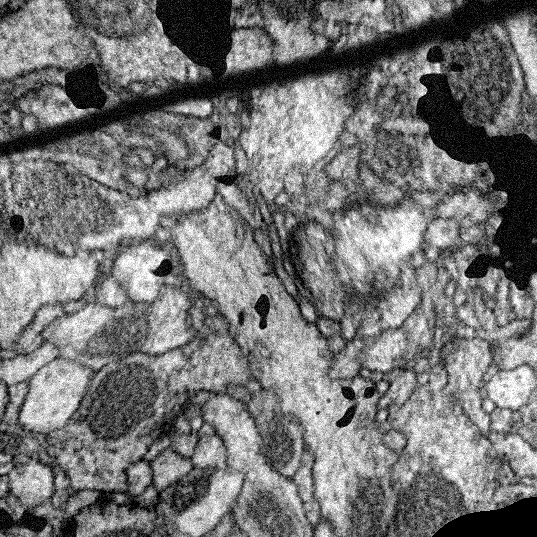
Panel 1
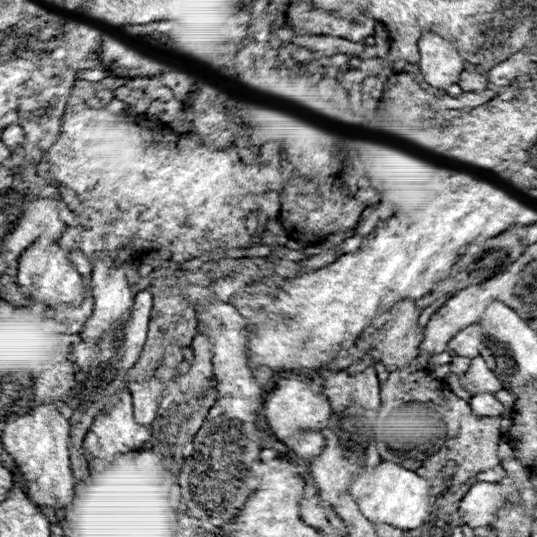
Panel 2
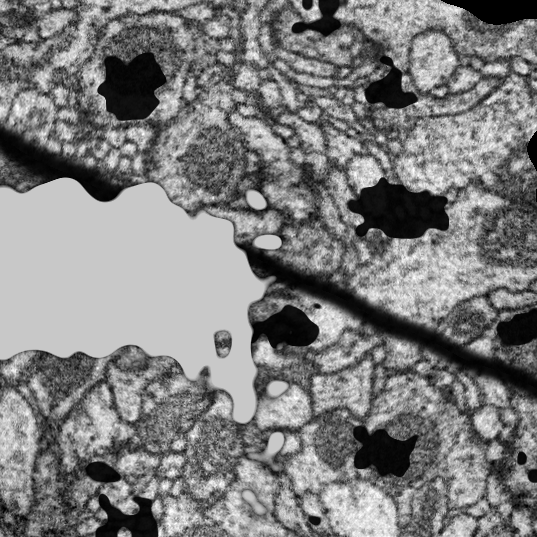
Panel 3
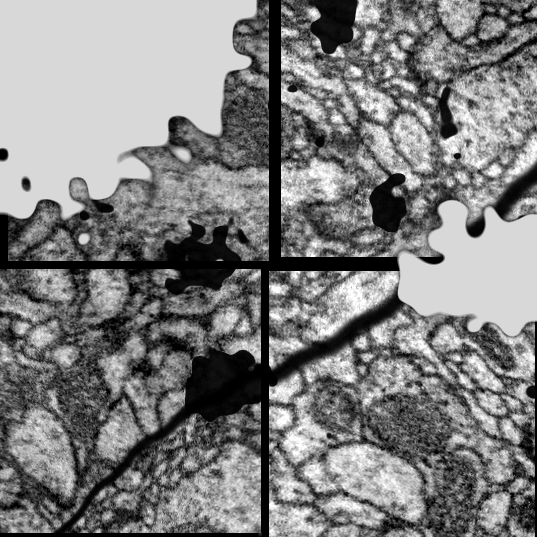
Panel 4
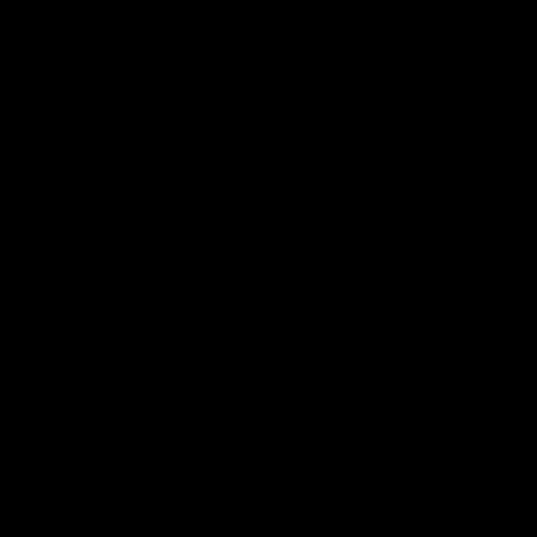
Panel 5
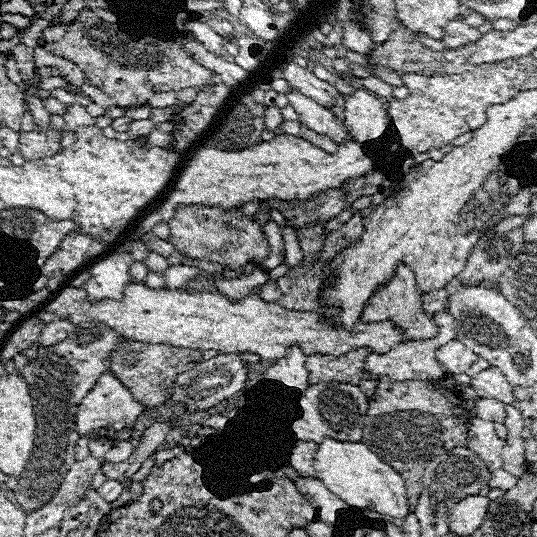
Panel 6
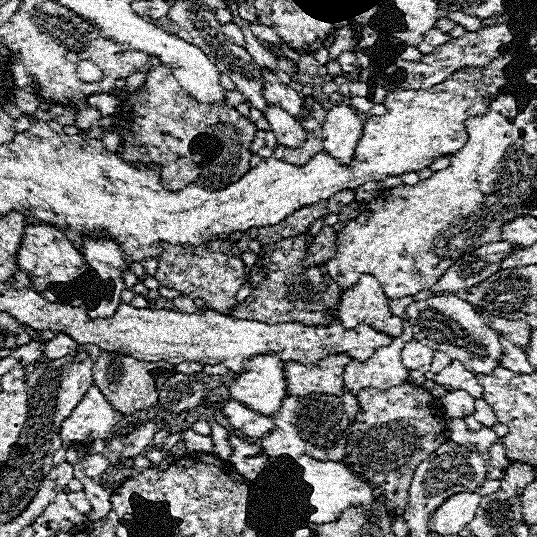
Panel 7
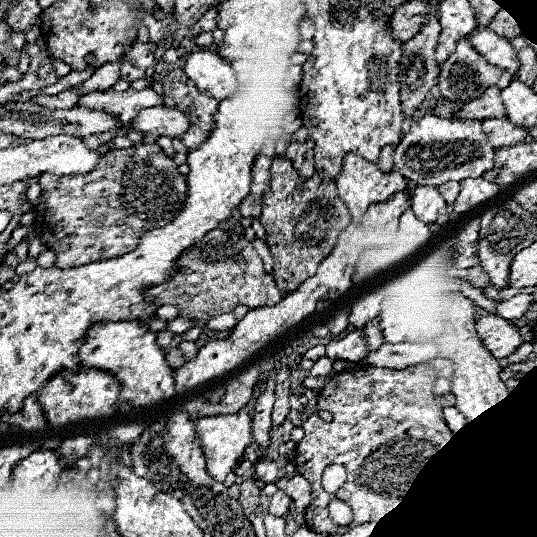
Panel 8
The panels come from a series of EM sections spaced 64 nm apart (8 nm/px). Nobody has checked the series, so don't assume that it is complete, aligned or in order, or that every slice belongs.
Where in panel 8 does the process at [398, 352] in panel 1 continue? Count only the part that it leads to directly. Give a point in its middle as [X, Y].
[209, 71]

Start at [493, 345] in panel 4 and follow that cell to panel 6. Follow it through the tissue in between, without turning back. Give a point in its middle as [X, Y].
[490, 326]

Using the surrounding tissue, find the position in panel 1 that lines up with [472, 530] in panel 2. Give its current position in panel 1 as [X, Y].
[6, 473]

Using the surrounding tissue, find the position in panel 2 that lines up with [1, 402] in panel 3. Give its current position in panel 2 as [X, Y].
[35, 412]

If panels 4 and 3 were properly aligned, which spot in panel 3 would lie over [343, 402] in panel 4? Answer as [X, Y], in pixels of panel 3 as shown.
[347, 429]

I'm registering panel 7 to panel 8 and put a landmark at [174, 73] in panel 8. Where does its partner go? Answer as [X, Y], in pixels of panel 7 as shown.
[318, 101]

